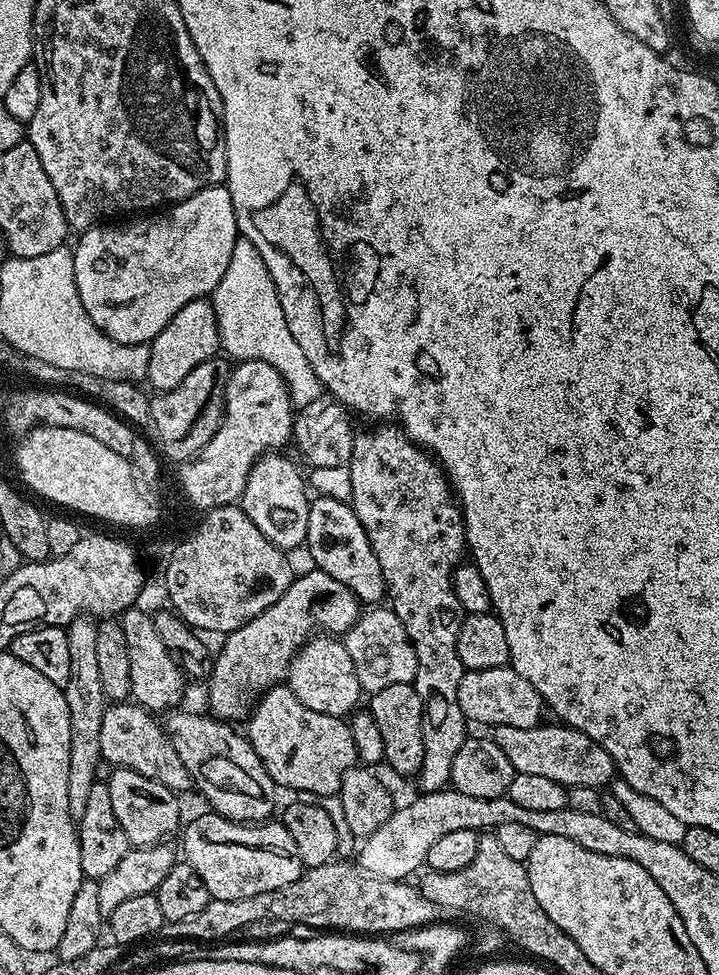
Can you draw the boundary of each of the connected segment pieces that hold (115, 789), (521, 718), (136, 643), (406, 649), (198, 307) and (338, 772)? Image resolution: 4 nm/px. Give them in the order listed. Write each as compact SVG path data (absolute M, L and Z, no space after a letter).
M113 768L112 777L107 780L110 790L110 803L114 805L114 815L122 830L126 830L129 845L137 848L148 848L169 839L172 831L179 829L180 804L177 793L171 792L166 786L146 778L129 768Z
M511 666L490 670L466 670L458 682L458 706L462 706L465 721L487 726L522 726L533 728L541 723L546 705L538 690L522 678Z
M133 606L119 617L122 634L126 634L126 646L130 646L130 686L132 687L131 699L153 714L164 714L175 709L176 704L184 696L184 683L186 677L176 664L176 659L162 646L162 638L154 630L154 622L149 613L144 613L140 606Z
M372 606L367 610L361 611L360 616L351 626L349 626L347 632L343 633L342 636L346 650L350 654L350 662L354 662L354 674L358 674L358 682L360 683L361 689L365 693L371 694L378 690L386 690L386 686L398 686L399 684L411 684L415 681L416 671L418 670L418 658L414 654L414 646L410 642L410 638L406 634L406 626L402 626L402 622L398 622L398 614L392 612L391 607L388 606Z
M208 298L186 302L186 306L182 306L182 310L178 310L178 314L174 314L168 325L152 339L147 383L153 384L156 392L174 390L194 366L202 366L202 362L217 355L222 344L222 320L217 305L215 308L212 302Z
M286 686L269 688L263 693L255 701L246 723L248 741L281 789L290 788L293 793L310 790L319 797L337 795L346 770L357 763L354 738L347 723L341 717L318 714L318 710L302 706Z

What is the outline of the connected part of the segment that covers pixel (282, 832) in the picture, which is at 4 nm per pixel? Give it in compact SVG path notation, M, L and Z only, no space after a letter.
M204 810L201 816L183 825L183 859L198 870L198 878L206 882L211 899L254 898L254 894L266 894L278 890L278 886L298 882L305 870L302 858L298 858L298 846L294 846L294 838L290 838L290 830L286 830L284 823L272 823L237 822Z

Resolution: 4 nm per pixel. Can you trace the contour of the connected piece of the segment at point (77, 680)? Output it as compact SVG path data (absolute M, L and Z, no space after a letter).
M84 614L77 616L66 625L66 643L70 646L70 678L68 685L63 688L66 706L70 710L70 779L66 781L66 795L70 797L70 814L74 818L86 814L86 801L90 795L90 786L94 786L98 782L94 770L98 767L100 759L98 742L106 701L102 694L102 682L98 682L98 662L96 660L98 634L96 626L97 621Z

